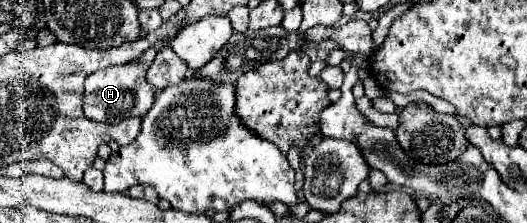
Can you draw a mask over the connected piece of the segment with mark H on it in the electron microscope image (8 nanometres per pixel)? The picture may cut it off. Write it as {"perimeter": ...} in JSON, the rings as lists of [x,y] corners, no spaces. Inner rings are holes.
{"perimeter":[[[138,59],[120,67],[110,67],[88,75],[84,83],[84,115],[92,121],[114,125],[130,117],[144,117],[154,103],[154,87],[146,85],[146,71],[150,61]],[[146,85],[146,87],[140,87]]]}

